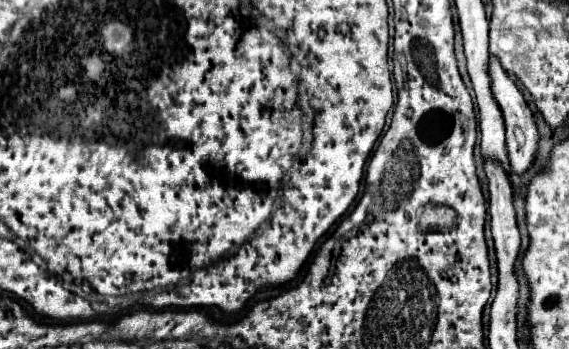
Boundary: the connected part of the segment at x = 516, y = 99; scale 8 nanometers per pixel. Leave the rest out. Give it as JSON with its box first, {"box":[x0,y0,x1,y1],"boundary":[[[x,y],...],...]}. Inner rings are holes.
{"box":[490,57,540,175],"boundary":[[[490,57],[490,77],[492,77],[494,97],[496,97],[496,101],[498,101],[500,109],[502,109],[504,123],[506,123],[506,145],[508,145],[508,155],[510,155],[512,171],[516,175],[524,175],[532,167],[532,163],[536,159],[538,141],[540,141],[540,135],[538,135],[538,129],[536,129],[536,123],[534,123],[534,117],[532,117],[532,111],[528,109],[522,93],[516,89],[516,85],[506,75],[506,71],[502,69],[502,65],[498,63],[496,57]]]}

